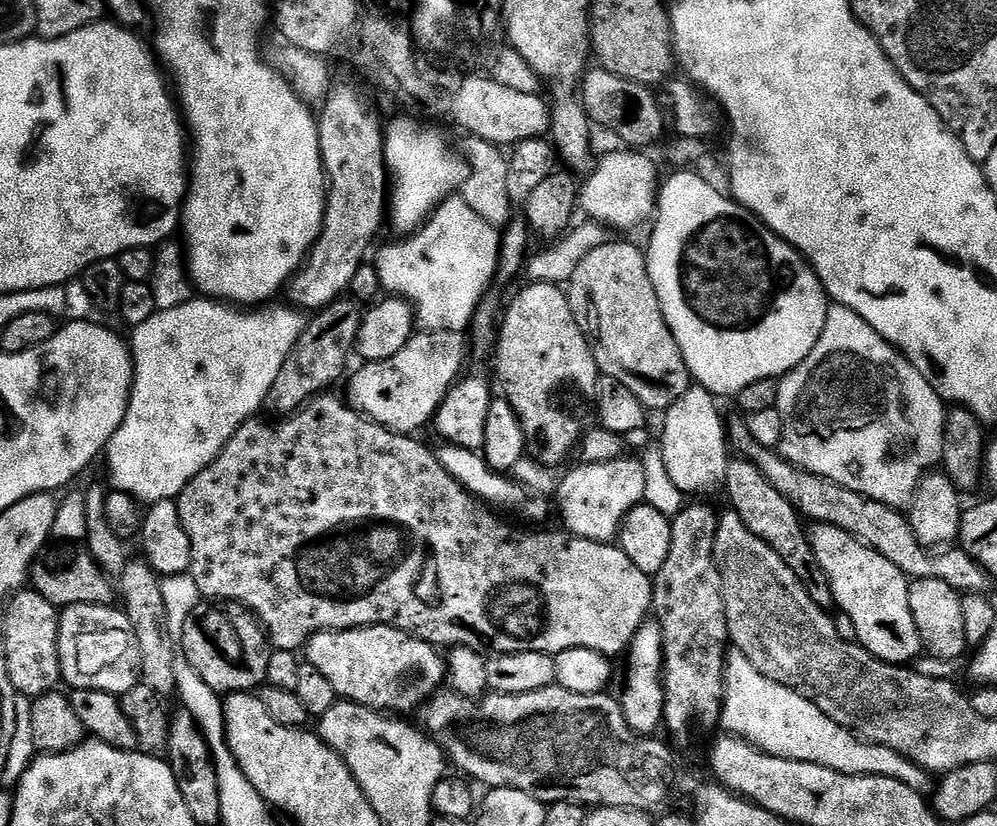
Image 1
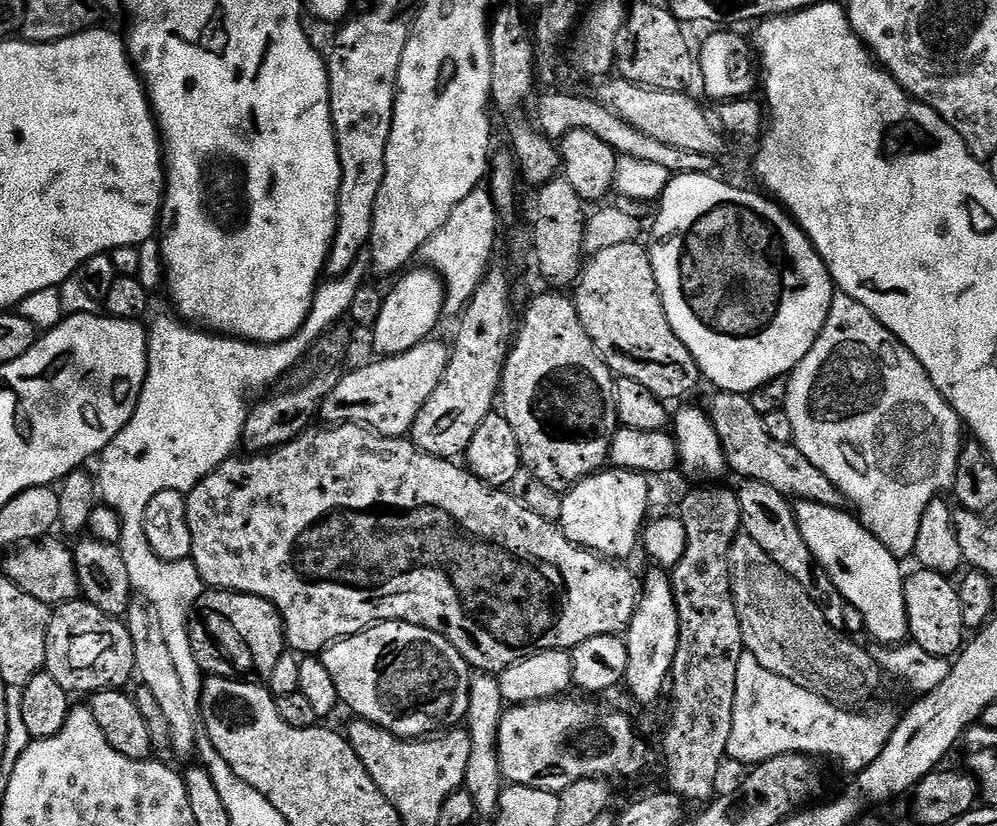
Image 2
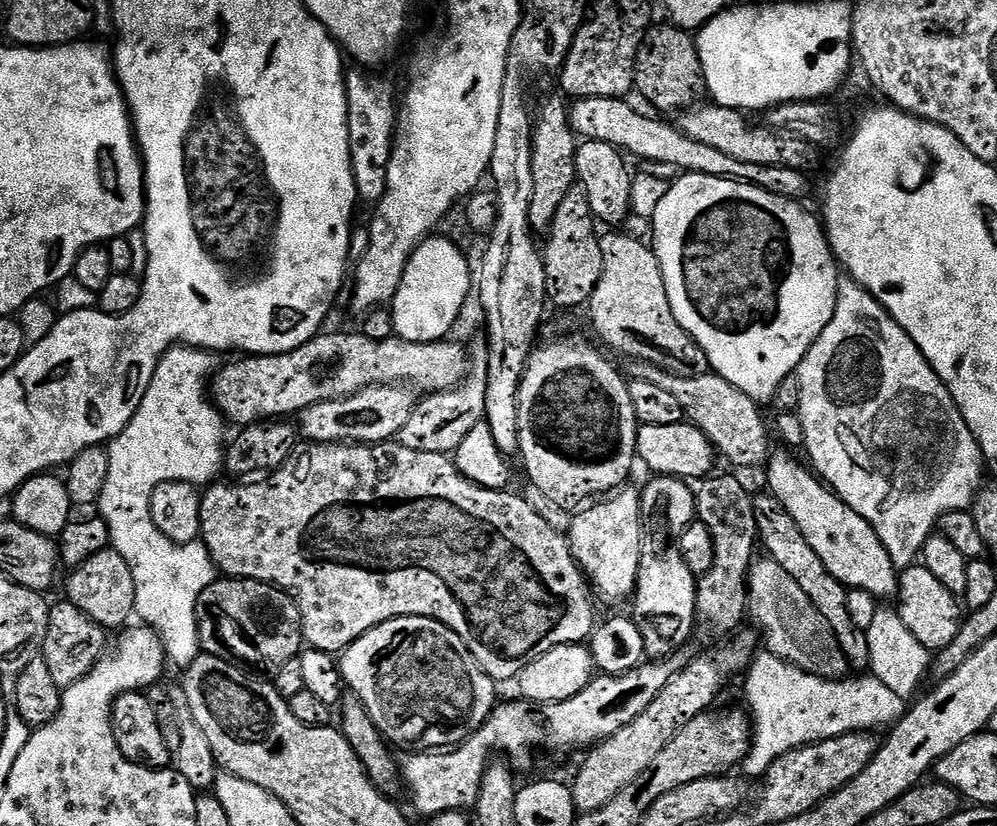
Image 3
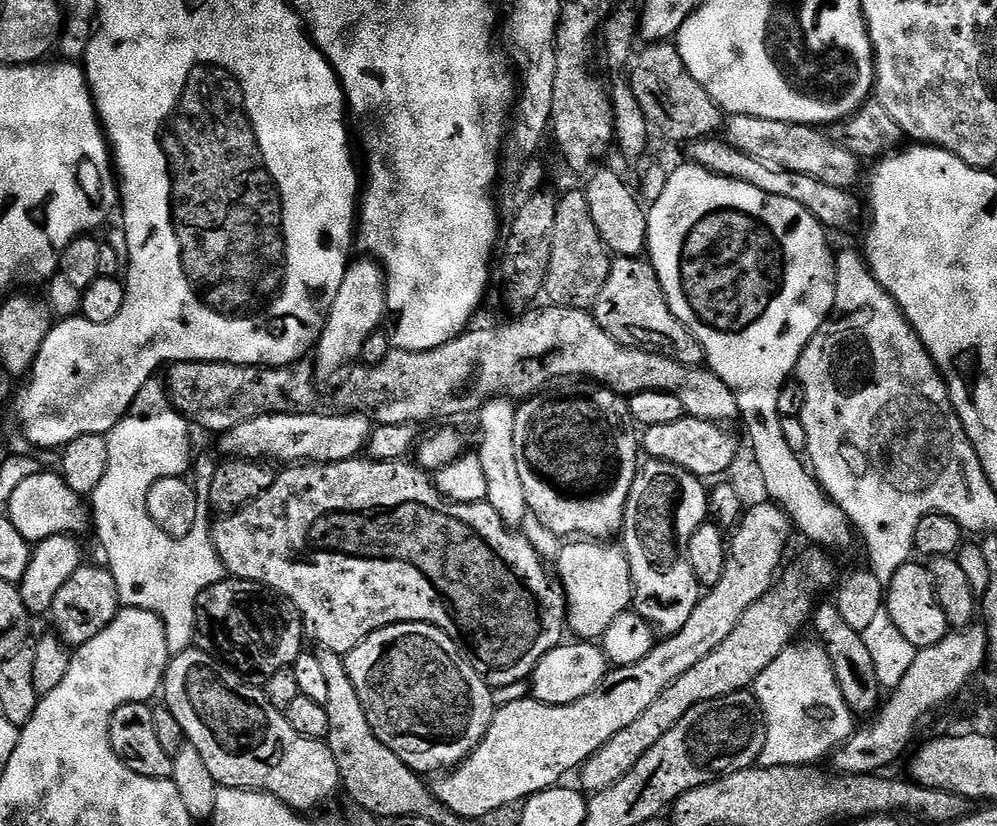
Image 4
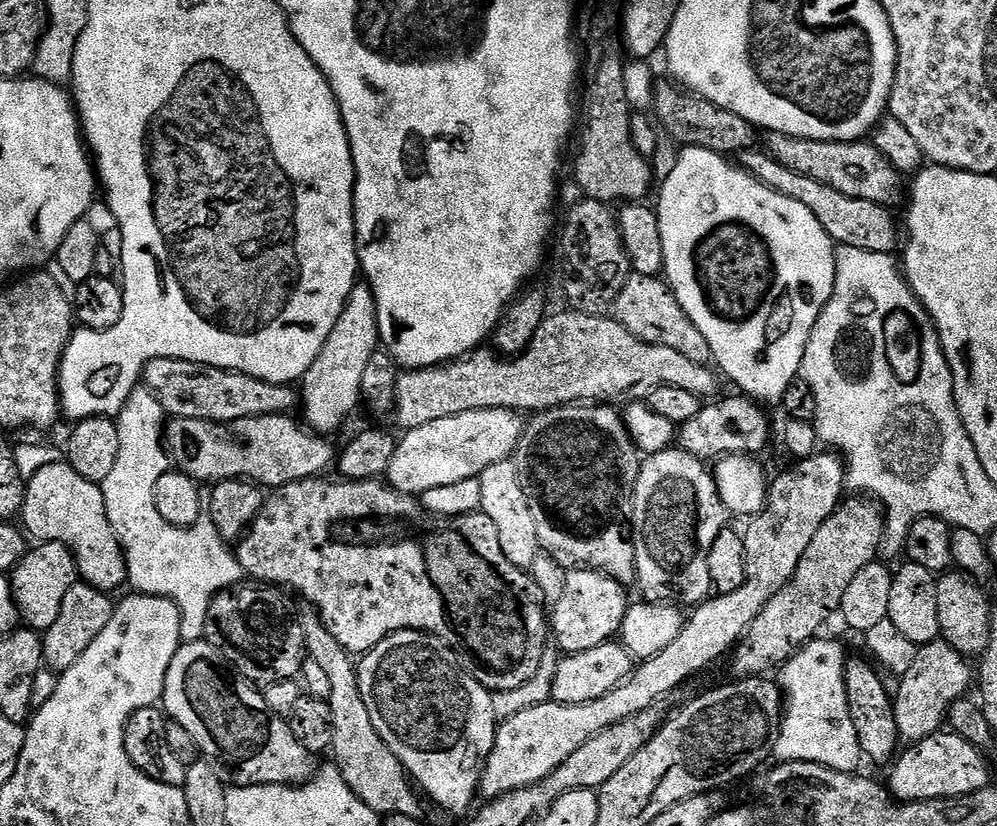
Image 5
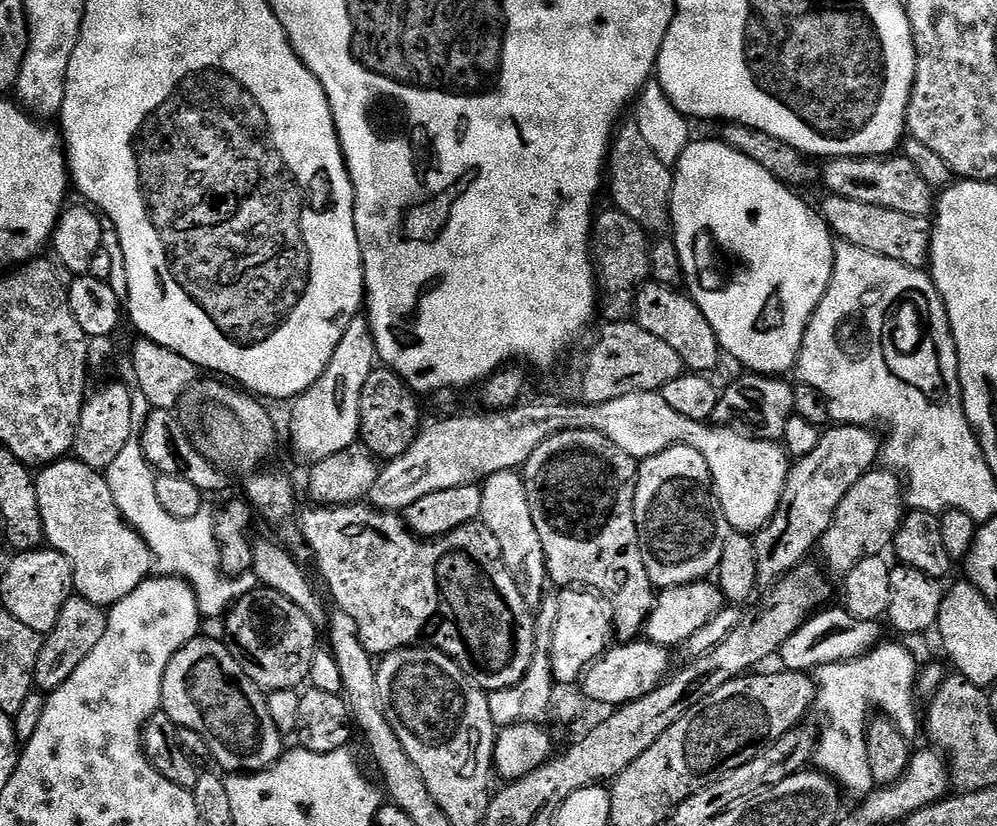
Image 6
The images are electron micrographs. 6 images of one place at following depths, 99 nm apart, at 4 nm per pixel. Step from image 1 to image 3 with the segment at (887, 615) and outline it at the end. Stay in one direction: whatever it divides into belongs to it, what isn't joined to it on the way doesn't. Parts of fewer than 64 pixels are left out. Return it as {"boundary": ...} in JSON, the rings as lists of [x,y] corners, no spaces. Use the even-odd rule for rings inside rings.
{"boundary":[[[773,451],[766,461],[766,469],[768,468],[767,491],[774,498],[778,498],[778,502],[782,502],[782,506],[786,506],[786,514],[790,514],[790,518],[794,518],[794,522],[798,522],[798,530],[802,530],[802,538],[806,538],[806,542],[810,542],[810,546],[814,549],[814,554],[818,554],[818,558],[822,558],[822,566],[826,566],[826,570],[830,570],[830,574],[834,574],[834,578],[838,578],[838,582],[842,582],[844,587],[849,590],[853,588],[866,590],[877,598],[895,597],[898,592],[898,570],[894,566],[886,546],[882,546],[872,524],[866,522],[866,518],[862,518],[862,514],[850,510],[850,506],[846,506],[846,502],[842,502],[811,467],[803,468],[791,456],[793,455],[791,451],[783,451]]]}

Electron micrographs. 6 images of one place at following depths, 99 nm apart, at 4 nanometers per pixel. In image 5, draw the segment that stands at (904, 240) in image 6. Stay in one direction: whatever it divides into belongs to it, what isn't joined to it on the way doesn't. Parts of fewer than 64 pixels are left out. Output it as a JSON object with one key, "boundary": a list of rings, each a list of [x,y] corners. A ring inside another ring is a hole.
{"boundary":[[[757,147],[741,152],[738,164],[770,190],[786,194],[786,198],[794,198],[794,202],[802,202],[802,206],[806,206],[806,210],[810,210],[810,214],[814,214],[814,218],[822,222],[822,230],[826,230],[826,234],[837,245],[845,244],[854,246],[854,250],[870,250],[878,254],[892,254],[901,247],[902,232],[901,229],[900,232],[896,229],[891,207],[878,202],[866,202],[862,198],[846,198],[846,194],[838,194],[838,190],[822,186],[822,182],[814,182],[814,178],[806,178],[803,174],[794,174],[794,170],[786,170],[782,162],[773,160],[767,151]]]}

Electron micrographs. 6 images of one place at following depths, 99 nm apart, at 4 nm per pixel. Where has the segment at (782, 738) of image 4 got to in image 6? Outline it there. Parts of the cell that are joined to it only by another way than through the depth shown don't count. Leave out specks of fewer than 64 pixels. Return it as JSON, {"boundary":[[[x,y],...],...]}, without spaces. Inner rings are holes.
{"boundary":[[[892,644],[888,652],[867,652],[856,660],[841,664],[827,664],[817,668],[816,703],[824,715],[824,729],[819,729],[814,764],[819,771],[835,778],[845,789],[848,788],[863,798],[877,787],[870,770],[870,758],[866,754],[866,721],[871,708],[880,708],[889,720],[895,720],[901,728],[911,730],[916,724],[916,677],[918,664],[912,661],[912,652],[900,644]]]}

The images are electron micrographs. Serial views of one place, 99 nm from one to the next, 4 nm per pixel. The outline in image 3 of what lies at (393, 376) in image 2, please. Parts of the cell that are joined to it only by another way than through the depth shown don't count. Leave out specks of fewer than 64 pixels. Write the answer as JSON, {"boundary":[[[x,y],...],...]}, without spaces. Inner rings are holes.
{"boundary":[[[374,384],[353,396],[318,402],[302,410],[298,413],[298,432],[305,441],[314,444],[382,444],[399,437],[417,403],[417,397],[407,387]]]}

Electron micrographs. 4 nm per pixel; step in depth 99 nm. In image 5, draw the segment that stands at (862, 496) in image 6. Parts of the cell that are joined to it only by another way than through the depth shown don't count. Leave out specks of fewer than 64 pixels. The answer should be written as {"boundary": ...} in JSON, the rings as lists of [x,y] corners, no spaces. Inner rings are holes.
{"boundary":[[[871,498],[852,499],[856,500],[845,499],[841,502],[834,514],[830,514],[830,518],[826,518],[826,522],[818,526],[818,534],[810,538],[810,546],[806,546],[806,554],[802,554],[802,562],[798,562],[798,570],[794,570],[792,580],[786,582],[786,586],[782,586],[782,590],[778,590],[778,594],[774,594],[774,598],[766,602],[758,618],[754,618],[754,622],[731,653],[733,677],[760,678],[768,674],[771,668],[776,670],[787,664],[808,641],[817,639],[819,632],[816,631],[832,615],[835,617],[839,613],[842,598],[846,595],[851,580],[858,575],[858,570],[862,570],[862,566],[870,566],[877,559],[876,551],[881,551],[884,543],[886,513]]]}

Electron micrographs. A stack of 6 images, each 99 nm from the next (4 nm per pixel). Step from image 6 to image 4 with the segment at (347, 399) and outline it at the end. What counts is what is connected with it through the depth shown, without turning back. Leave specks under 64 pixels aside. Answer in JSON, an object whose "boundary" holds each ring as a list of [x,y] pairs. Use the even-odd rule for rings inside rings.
{"boundary":[[[364,258],[368,260],[353,259],[348,265],[346,274],[342,278],[342,287],[338,289],[338,295],[334,297],[334,302],[328,311],[328,321],[324,324],[324,329],[319,340],[316,341],[314,349],[315,367],[321,377],[332,376],[335,372],[343,373],[349,366],[355,365],[363,357],[366,340],[370,334],[381,331],[383,322],[388,316],[388,282],[384,269],[379,260],[375,258]]]}

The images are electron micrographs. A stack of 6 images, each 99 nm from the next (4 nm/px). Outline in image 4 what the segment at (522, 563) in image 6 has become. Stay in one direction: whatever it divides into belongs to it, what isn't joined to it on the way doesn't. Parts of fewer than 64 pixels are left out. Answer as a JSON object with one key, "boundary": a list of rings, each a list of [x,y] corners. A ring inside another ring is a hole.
{"boundary":[[[508,398],[489,400],[478,413],[480,428],[484,431],[484,441],[480,444],[478,455],[482,468],[486,470],[488,482],[488,499],[498,510],[505,524],[520,526],[527,516],[530,516],[526,486],[522,484],[522,470],[520,469],[520,451],[516,448],[516,409],[517,405]]]}

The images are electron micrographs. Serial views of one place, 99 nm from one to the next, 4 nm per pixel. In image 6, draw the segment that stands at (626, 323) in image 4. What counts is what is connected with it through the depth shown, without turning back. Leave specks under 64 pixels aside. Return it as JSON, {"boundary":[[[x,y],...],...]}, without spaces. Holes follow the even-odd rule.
{"boundary":[[[655,282],[645,284],[636,294],[634,320],[642,326],[642,330],[650,330],[654,338],[662,338],[666,346],[672,347],[678,353],[678,358],[682,358],[687,371],[712,374],[720,356],[722,357],[716,332],[710,322],[706,322],[706,314],[702,314],[702,310],[692,301],[691,296],[675,287]]]}

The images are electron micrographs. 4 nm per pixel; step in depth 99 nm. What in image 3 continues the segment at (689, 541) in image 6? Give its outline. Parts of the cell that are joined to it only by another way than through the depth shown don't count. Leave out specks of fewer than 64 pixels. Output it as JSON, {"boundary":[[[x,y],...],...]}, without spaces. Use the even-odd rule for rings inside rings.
{"boundary":[[[653,475],[651,477],[652,481],[649,482],[648,485],[645,486],[645,488],[641,487],[639,489],[640,493],[640,565],[638,566],[638,574],[636,575],[636,590],[634,593],[634,601],[636,600],[636,612],[635,613],[635,622],[636,625],[640,628],[641,634],[644,635],[644,651],[647,653],[649,657],[652,658],[663,658],[665,656],[670,656],[674,652],[681,651],[685,647],[684,643],[687,642],[688,639],[691,638],[692,636],[692,624],[694,628],[694,621],[696,620],[696,581],[698,577],[695,576],[695,574],[690,570],[690,566],[686,566],[686,562],[682,558],[682,554],[680,553],[680,538],[682,534],[684,533],[685,530],[689,528],[689,526],[697,519],[697,514],[696,514],[696,494],[693,488],[693,485],[689,483],[687,480],[679,480],[678,477],[676,476],[658,476],[658,475]]]}

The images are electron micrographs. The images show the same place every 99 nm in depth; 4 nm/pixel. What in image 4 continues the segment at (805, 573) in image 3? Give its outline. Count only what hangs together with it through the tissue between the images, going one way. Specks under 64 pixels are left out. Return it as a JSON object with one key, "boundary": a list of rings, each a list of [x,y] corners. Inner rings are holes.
{"boundary":[[[817,603],[810,621],[811,627],[820,631],[822,646],[828,651],[830,662],[834,666],[834,674],[838,678],[838,686],[848,703],[848,709],[857,717],[871,717],[881,707],[882,687],[878,680],[877,667],[874,666],[873,655],[864,641],[863,632],[853,630],[842,614],[837,610],[835,603]]]}

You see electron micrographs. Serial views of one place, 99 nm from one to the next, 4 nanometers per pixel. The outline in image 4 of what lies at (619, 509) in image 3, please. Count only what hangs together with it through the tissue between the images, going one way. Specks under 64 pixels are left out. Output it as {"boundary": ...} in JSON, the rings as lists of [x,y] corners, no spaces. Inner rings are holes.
{"boundary":[[[580,538],[577,544],[565,543],[557,559],[559,579],[568,595],[568,628],[576,631],[581,641],[596,642],[610,630],[610,622],[634,604],[634,585],[628,554],[623,547],[611,548],[608,542]]]}

